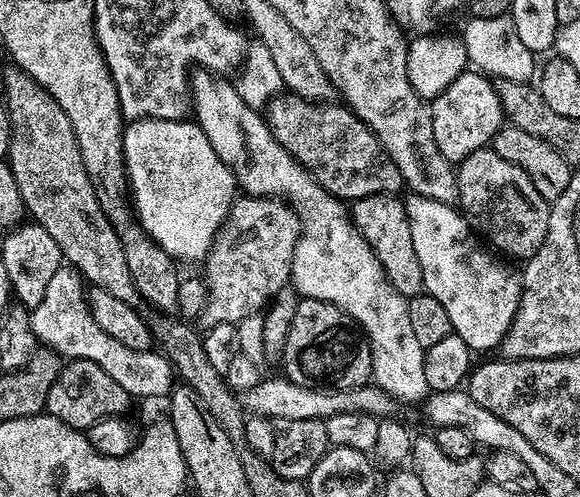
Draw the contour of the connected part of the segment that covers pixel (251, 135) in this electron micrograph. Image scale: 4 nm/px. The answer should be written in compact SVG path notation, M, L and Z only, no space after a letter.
M205 70L195 71L189 77L192 116L202 127L204 134L208 134L208 142L212 142L212 150L220 154L220 162L224 162L232 170L237 187L243 193L252 196L273 196L285 200L298 215L302 229L298 235L296 250L292 254L290 267L292 288L299 292L297 294L299 297L323 300L344 310L344 314L354 319L370 344L373 383L383 388L399 405L421 405L430 392L428 382L424 378L426 353L420 342L416 342L416 333L413 332L412 322L408 318L407 297L401 296L384 274L384 266L380 266L380 258L376 258L372 246L368 246L366 239L354 227L347 205L328 190L324 190L324 186L320 186L302 165L297 164L292 154L288 154L288 150L284 150L284 146L276 142L276 138L270 132L270 125L266 123L259 109L249 108L244 98L240 98L237 87L226 80L229 79Z

